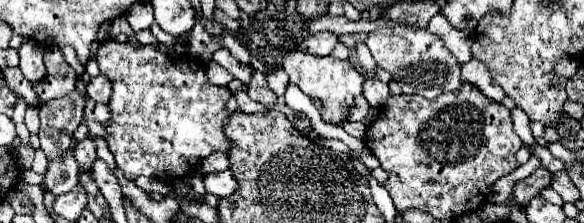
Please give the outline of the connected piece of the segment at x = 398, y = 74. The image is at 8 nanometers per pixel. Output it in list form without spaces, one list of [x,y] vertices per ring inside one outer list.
[[[406,25],[400,27],[382,27],[366,37],[366,45],[380,69],[386,69],[392,79],[402,87],[404,93],[422,95],[434,99],[442,93],[450,93],[462,85],[460,81],[460,63],[448,51],[444,41],[430,33],[428,29],[412,29]]]

